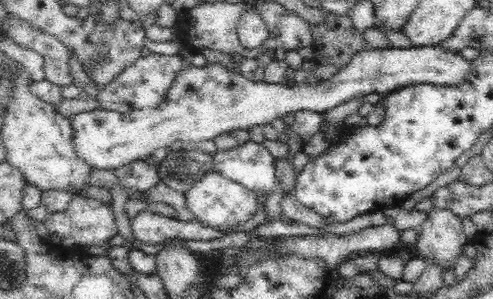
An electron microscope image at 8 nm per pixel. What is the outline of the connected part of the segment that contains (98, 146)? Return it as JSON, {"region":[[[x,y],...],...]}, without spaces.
{"region":[[[440,46],[409,47],[406,50],[364,49],[354,54],[348,64],[341,68],[330,78],[319,81],[316,85],[309,83],[296,83],[292,86],[283,83],[248,82],[242,75],[230,74],[221,65],[212,64],[199,67],[192,64],[183,64],[171,87],[167,90],[166,98],[162,100],[155,110],[130,111],[121,113],[105,111],[100,108],[80,112],[71,117],[73,128],[73,146],[76,154],[94,169],[101,171],[112,170],[124,164],[140,161],[140,158],[153,153],[156,149],[167,147],[178,140],[194,145],[197,141],[216,138],[220,134],[230,133],[233,130],[248,130],[253,126],[260,126],[282,118],[289,113],[300,110],[324,113],[335,106],[347,103],[361,95],[375,92],[381,96],[396,91],[408,85],[434,84],[434,85],[459,85],[465,80],[466,73],[472,61],[465,59],[459,52],[441,50]]]}

